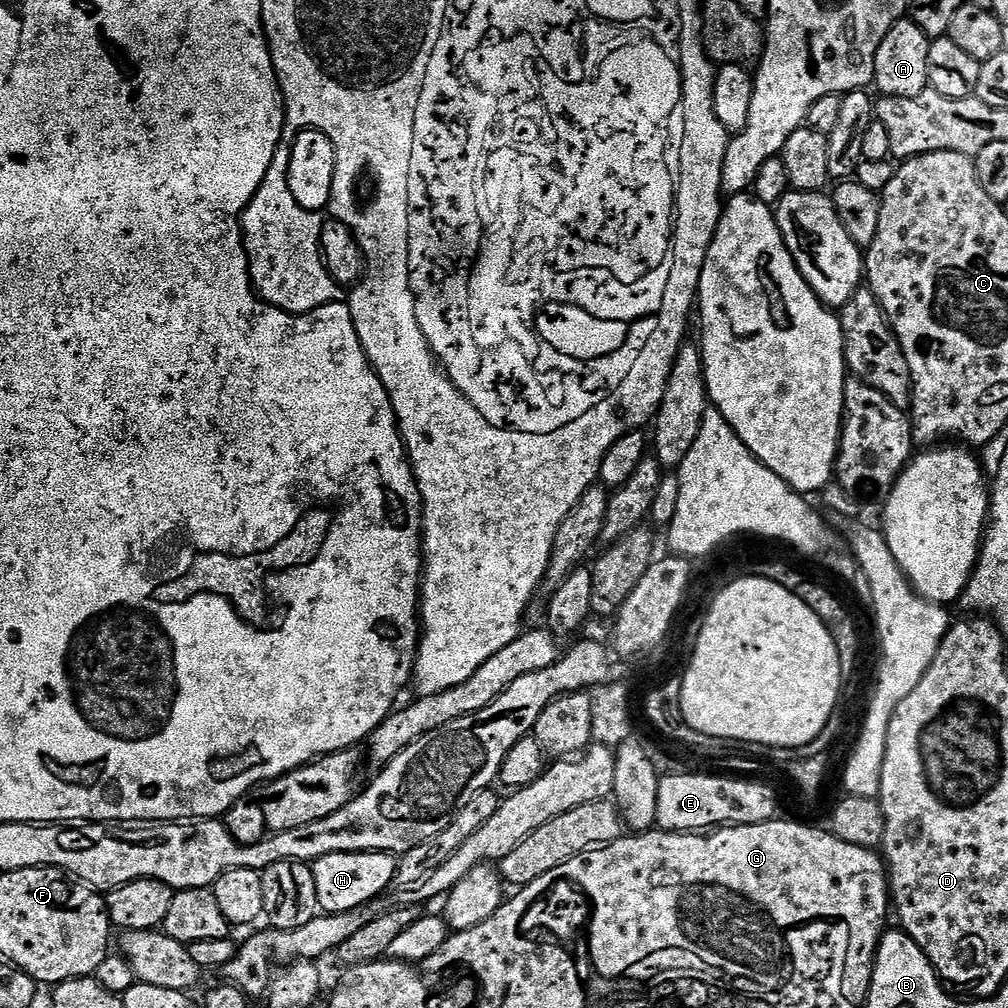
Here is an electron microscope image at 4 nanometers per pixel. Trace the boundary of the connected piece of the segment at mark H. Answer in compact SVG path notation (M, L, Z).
M343 852L326 854L326 858L312 861L310 867L314 874L314 890L318 890L320 912L349 912L373 903L375 896L392 888L398 860L391 852Z

